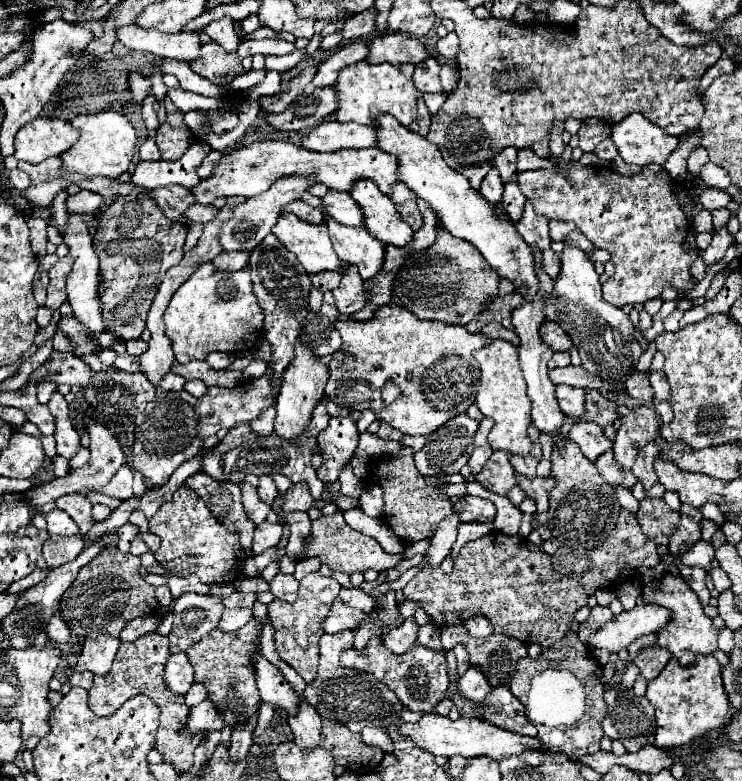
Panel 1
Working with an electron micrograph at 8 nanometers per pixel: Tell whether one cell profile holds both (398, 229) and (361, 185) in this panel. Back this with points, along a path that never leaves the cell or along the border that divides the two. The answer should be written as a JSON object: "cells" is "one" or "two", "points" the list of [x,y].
{"cells":"one","points":[[395,221],[365,199]]}

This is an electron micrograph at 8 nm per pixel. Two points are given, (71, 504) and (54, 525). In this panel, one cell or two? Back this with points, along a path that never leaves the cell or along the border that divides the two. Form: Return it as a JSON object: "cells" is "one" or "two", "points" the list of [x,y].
{"cells":"two","points":[[57,508],[65,511],[77,523],[80,534]]}

